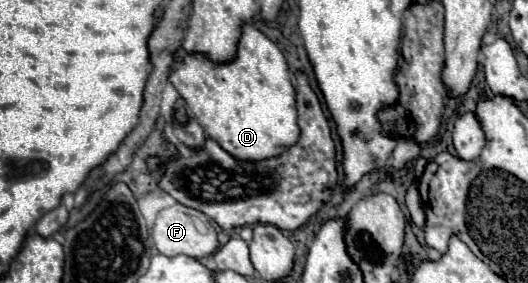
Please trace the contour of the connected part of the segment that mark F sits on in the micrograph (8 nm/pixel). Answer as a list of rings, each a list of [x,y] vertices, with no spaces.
[[[174,204],[174,206],[158,212],[156,222],[152,226],[152,242],[156,244],[158,252],[164,256],[186,254],[190,258],[204,258],[204,256],[210,256],[218,248],[216,232],[210,226],[208,218],[202,212],[182,206],[182,204]]]

